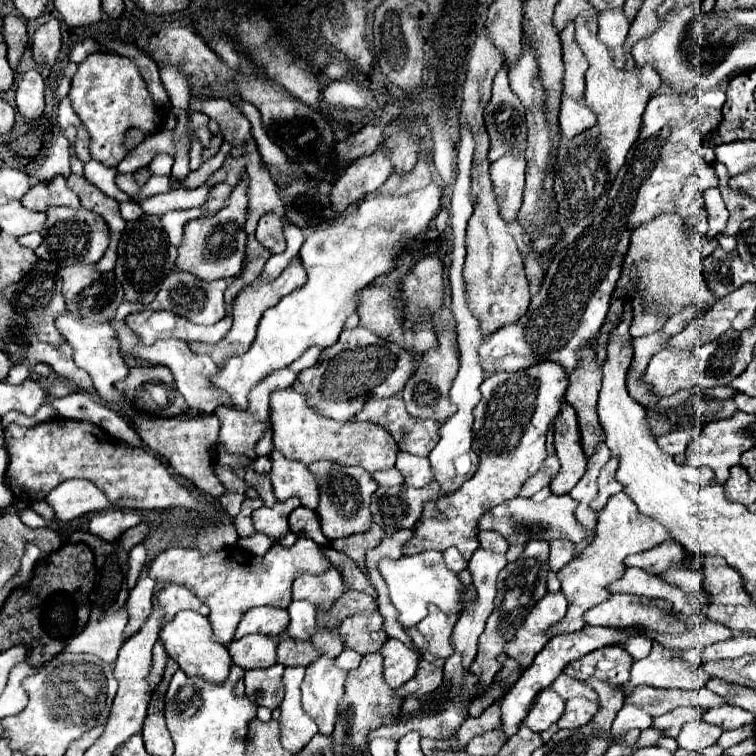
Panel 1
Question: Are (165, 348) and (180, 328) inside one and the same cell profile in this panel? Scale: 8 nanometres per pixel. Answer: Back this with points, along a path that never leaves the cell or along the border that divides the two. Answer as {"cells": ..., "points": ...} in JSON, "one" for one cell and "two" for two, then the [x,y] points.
{"cells":"two","points":[[123,322],[125,322],[130,331],[137,335],[140,343],[145,346],[152,346],[160,339],[169,338],[181,339],[188,343]]}

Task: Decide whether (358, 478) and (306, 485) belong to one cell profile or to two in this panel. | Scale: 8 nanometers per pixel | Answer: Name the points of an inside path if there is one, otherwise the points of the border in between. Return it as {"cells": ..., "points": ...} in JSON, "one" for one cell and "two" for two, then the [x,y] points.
{"cells":"two","points":[[309,466],[310,471],[314,473],[316,479],[318,480],[320,490],[320,502],[316,510]]}

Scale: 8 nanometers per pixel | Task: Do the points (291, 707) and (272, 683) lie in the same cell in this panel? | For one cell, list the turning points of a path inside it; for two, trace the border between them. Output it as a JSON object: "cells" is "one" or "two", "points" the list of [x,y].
{"cells":"two","points":[[279,707],[282,704],[285,695],[283,684],[283,674],[285,668]]}

